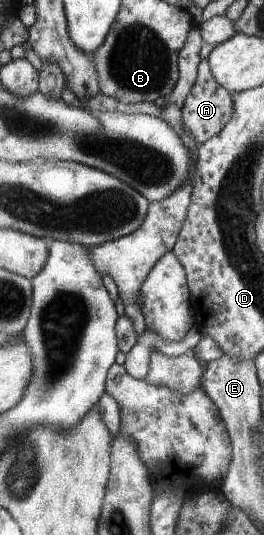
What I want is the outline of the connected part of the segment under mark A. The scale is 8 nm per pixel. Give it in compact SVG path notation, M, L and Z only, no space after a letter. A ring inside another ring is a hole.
M201 58L197 69L197 80L192 86L190 93L185 97L182 113L183 123L188 129L198 145L205 142L213 135L220 134L233 117L233 96L228 89L218 83L215 75L211 71L209 61Z

